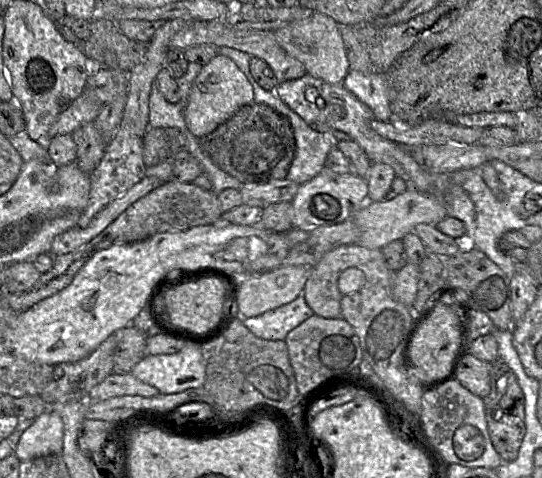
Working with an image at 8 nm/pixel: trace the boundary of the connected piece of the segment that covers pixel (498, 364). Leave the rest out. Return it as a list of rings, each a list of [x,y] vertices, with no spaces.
[[[499,356],[491,362],[490,392],[483,398],[487,429],[496,452],[503,462],[514,461],[525,435],[524,393],[513,370]]]

